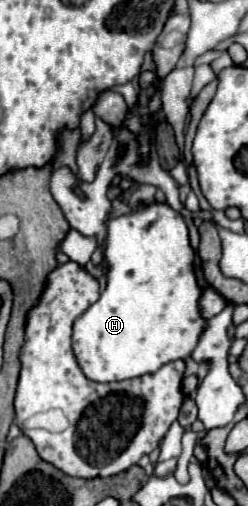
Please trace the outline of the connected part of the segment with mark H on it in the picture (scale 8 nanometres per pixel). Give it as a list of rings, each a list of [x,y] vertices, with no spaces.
[[[154,201],[150,205],[138,205],[140,207],[136,207],[132,213],[108,221],[108,237],[104,249],[108,269],[106,289],[102,291],[100,299],[74,323],[74,355],[84,375],[98,383],[134,379],[146,373],[154,373],[174,359],[186,359],[192,355],[198,337],[206,329],[206,321],[200,317],[198,311],[200,289],[192,269],[194,249],[190,247],[188,227],[182,215],[168,203]]]

